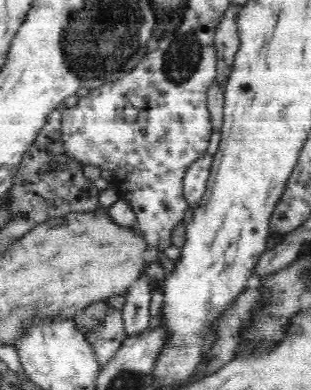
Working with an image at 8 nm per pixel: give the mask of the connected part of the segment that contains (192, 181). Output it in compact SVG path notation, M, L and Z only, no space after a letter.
M206 154L188 166L183 179L183 194L189 207L194 211L206 191L206 184L210 177L213 155Z

